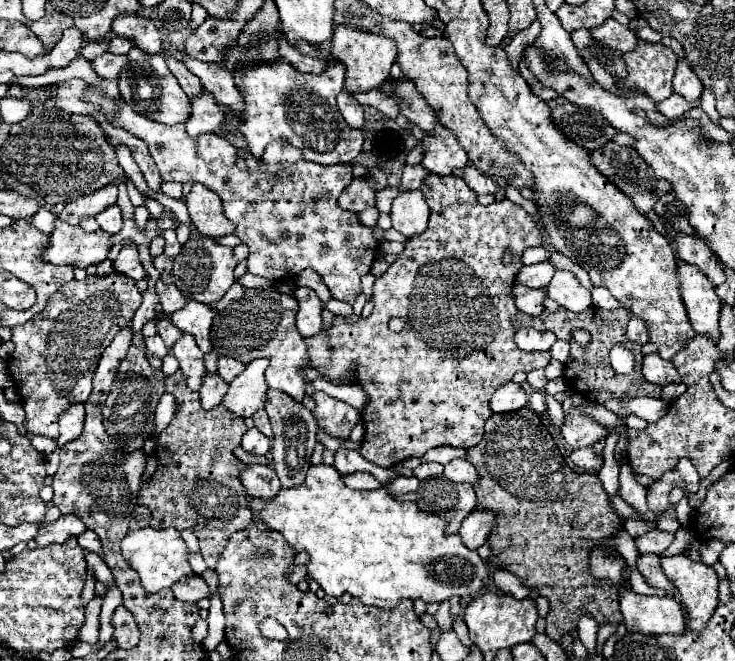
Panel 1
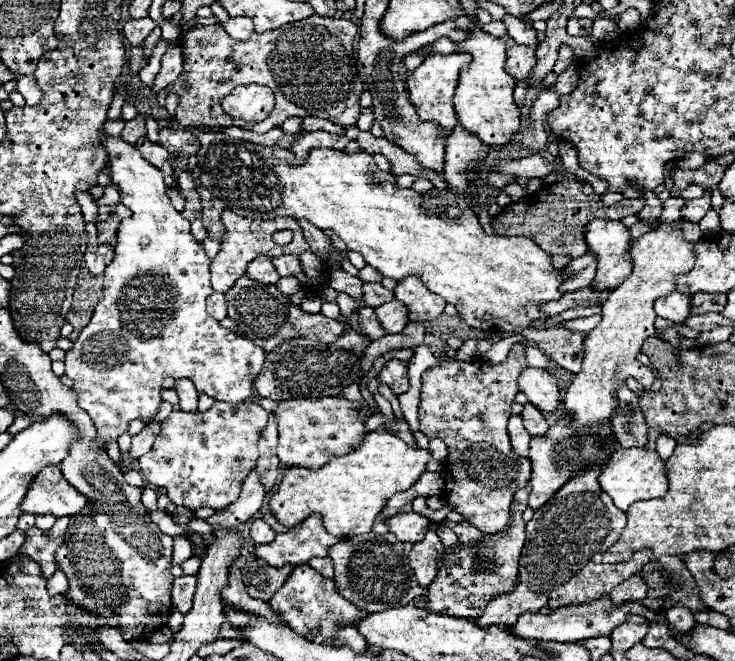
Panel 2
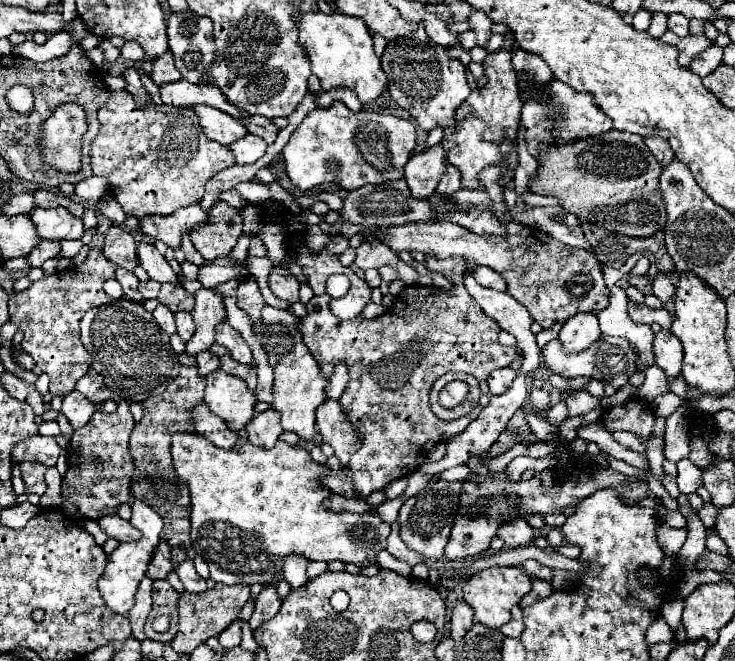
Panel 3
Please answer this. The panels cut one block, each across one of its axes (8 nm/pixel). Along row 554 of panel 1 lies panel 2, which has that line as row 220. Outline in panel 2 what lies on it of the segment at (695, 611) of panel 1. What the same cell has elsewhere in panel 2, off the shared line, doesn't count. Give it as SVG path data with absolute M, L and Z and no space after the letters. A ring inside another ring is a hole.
M680 218L674 224L662 222L658 228L652 228L644 236L640 236L632 248L634 268L632 274L610 294L610 298L602 304L602 320L594 330L588 332L584 342L584 362L582 370L574 376L566 396L562 400L566 420L570 428L584 426L600 426L596 428L600 436L612 434L612 414L616 410L616 390L626 384L626 378L636 378L644 388L650 388L654 382L654 374L650 368L640 364L636 358L642 354L642 344L646 338L654 334L654 300L660 296L668 296L676 290L676 276L688 274L694 268L696 254L694 242L682 238L682 222Z

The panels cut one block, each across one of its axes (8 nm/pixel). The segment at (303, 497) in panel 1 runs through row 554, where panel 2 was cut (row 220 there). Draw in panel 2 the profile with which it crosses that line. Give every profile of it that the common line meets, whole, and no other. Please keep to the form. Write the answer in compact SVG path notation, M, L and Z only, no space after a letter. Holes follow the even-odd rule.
M222 132L218 134L200 134L200 144L202 148L198 150L198 166L202 170L200 174L200 182L202 186L206 186L210 192L216 194L216 198L220 198L226 206L230 206L236 214L240 216L290 216L290 218L306 218L308 222L312 222L314 226L318 228L330 228L334 234L338 234L344 242L346 242L346 248L350 252L360 252L366 260L368 266L376 268L378 272L382 272L382 276L388 276L388 278L394 278L394 280L402 280L404 276L410 276L410 274L416 274L416 276L422 276L426 288L438 296L442 296L448 304L454 304L460 318L472 326L472 328L478 328L478 330L486 330L486 332L516 332L520 336L524 336L528 342L536 342L538 348L548 356L552 358L560 368L568 370L568 372L580 372L580 366L582 366L582 360L584 360L584 338L586 334L584 332L572 332L568 328L564 328L562 324L554 324L550 328L534 328L532 322L536 320L548 320L548 314L540 312L540 306L546 304L546 302L554 302L554 300L560 300L562 292L560 292L560 284L564 282L564 272L562 268L554 268L552 266L552 256L546 254L538 244L534 244L530 238L526 236L492 236L492 234L486 234L478 222L478 214L470 208L468 202L464 202L464 198L460 198L454 190L446 188L446 190L438 190L438 188L432 188L424 194L416 192L416 190L402 190L398 188L396 184L396 178L388 172L382 172L376 162L372 160L370 154L366 152L358 152L358 154L344 154L340 150L328 150L328 148L314 148L306 160L306 164L302 166L290 166L288 160L292 158L292 154L286 150L286 148L278 148L274 150L272 146L258 146L258 144L250 144L250 142L234 142L230 136L224 136Z

